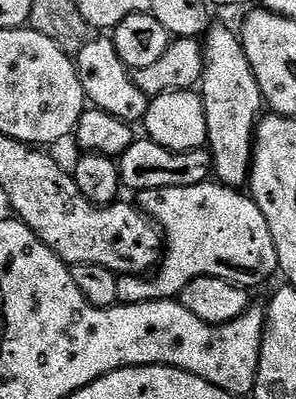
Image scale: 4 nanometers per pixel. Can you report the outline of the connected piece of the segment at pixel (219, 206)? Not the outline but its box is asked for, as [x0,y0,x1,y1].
[118,182,280,304]

